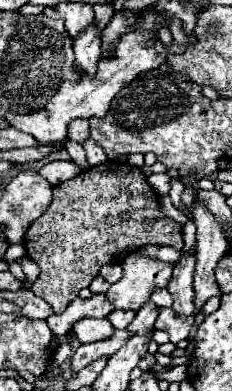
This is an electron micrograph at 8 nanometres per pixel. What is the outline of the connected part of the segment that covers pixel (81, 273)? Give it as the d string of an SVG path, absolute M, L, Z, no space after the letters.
M116 161L90 167L74 179L54 187L52 205L48 207L48 211L44 211L44 215L40 215L40 219L36 219L28 227L24 235L26 257L30 257L40 267L40 275L30 289L32 293L48 301L54 313L62 313L68 307L68 303L72 303L78 297L78 291L90 285L90 281L98 275L98 269L102 265L122 263L130 253L146 245L170 245L174 249L184 247L182 227L160 211L158 197L148 185L146 175L138 167Z

